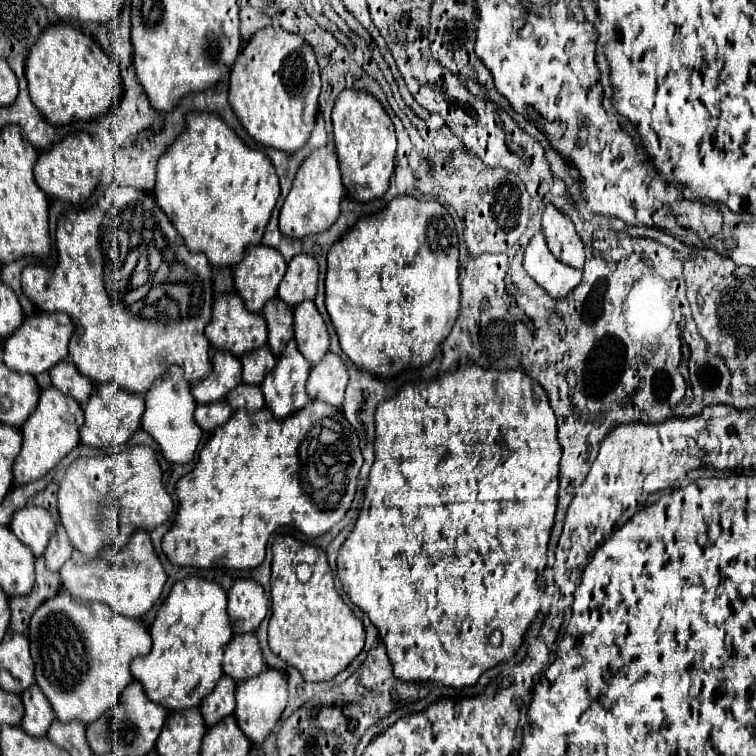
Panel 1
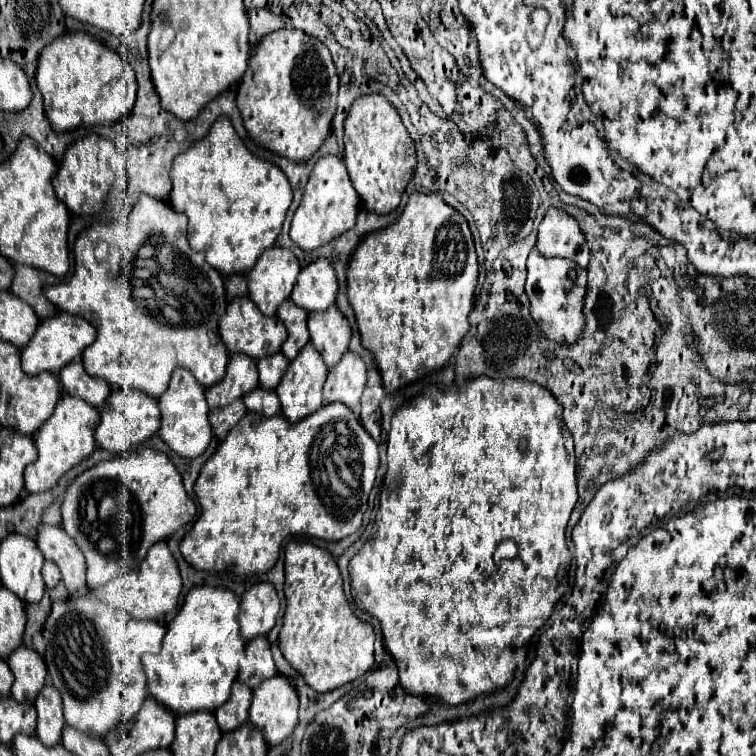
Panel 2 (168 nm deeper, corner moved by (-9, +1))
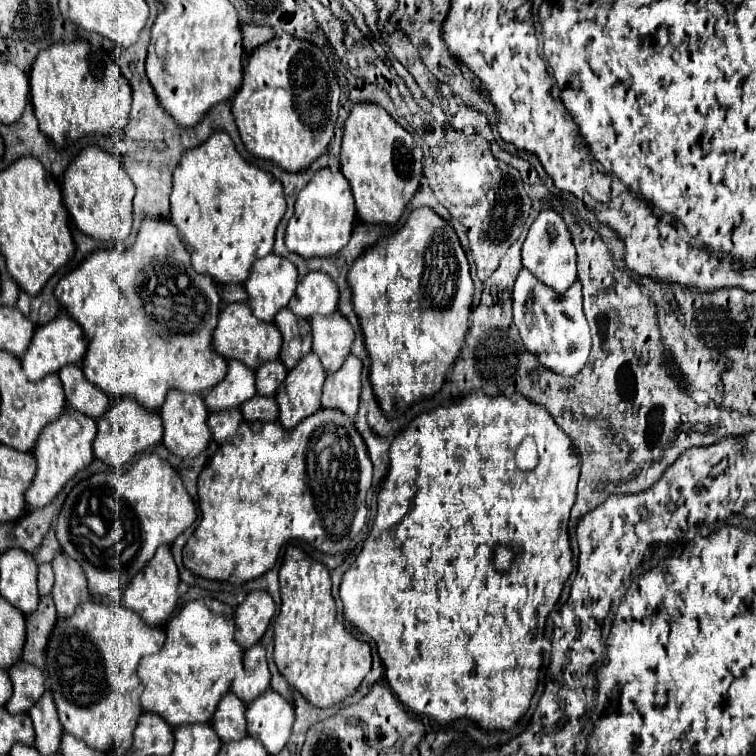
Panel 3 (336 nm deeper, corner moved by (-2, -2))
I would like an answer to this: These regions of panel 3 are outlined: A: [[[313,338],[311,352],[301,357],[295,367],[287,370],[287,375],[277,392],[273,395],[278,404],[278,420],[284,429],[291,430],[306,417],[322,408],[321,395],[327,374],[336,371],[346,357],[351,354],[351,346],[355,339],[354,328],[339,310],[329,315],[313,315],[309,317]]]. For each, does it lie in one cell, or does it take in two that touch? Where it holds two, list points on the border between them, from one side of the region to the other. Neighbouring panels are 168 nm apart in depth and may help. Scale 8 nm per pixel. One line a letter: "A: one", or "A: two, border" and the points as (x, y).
A: two, border (311, 352), (319, 358), (321, 367), (327, 373)

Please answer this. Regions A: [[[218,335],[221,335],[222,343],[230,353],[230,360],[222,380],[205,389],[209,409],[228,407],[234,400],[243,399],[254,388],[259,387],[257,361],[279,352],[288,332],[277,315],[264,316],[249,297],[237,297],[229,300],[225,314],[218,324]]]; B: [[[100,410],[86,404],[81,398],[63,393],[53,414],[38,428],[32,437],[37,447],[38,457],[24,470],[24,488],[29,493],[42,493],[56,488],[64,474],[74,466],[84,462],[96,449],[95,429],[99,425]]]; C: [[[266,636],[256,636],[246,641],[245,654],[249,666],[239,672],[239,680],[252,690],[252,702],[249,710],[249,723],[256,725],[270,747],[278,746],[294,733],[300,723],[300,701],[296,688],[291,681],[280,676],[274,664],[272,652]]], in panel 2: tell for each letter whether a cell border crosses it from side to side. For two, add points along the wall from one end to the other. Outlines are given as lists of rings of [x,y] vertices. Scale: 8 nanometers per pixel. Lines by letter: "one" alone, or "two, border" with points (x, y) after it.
A: two, border (230, 355), (235, 352), (245, 353), (256, 361)
B: one
C: two, border (277, 674), (265, 679), (252, 691)

